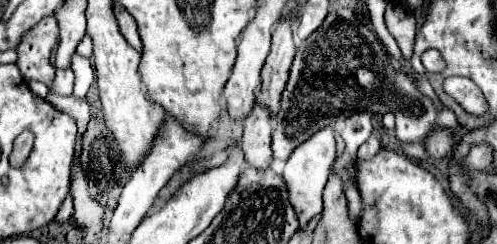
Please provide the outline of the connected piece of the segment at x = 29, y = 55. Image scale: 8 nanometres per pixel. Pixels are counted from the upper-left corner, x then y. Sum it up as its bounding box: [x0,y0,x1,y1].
[16,17,58,87]

